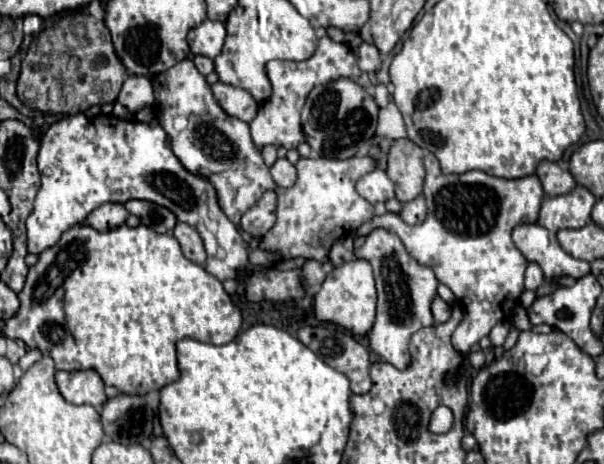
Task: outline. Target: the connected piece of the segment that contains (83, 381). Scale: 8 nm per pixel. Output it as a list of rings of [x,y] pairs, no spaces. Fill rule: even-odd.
[[[59,370],[55,378],[61,396],[71,404],[91,404],[99,408],[107,400],[103,380],[95,370]]]

